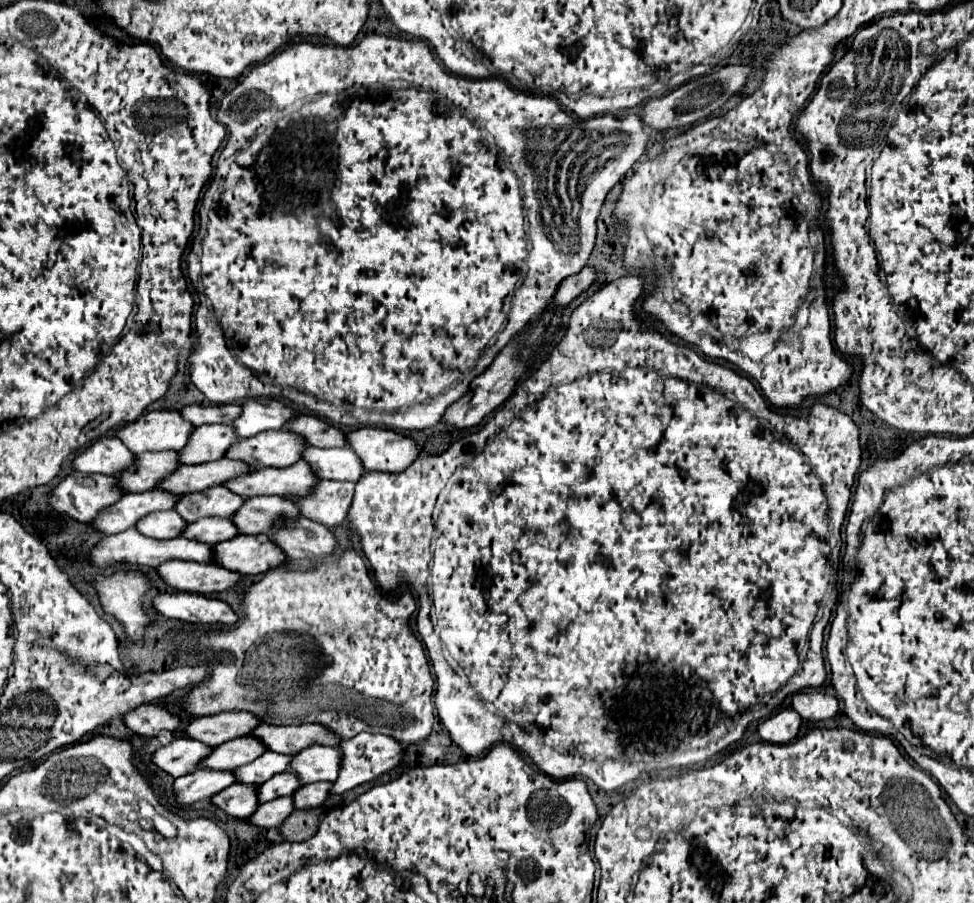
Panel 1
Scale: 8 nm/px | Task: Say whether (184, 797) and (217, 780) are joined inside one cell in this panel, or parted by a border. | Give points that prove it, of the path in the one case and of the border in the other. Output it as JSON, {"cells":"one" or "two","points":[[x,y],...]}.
{"cells":"one","points":[[200,783]]}

